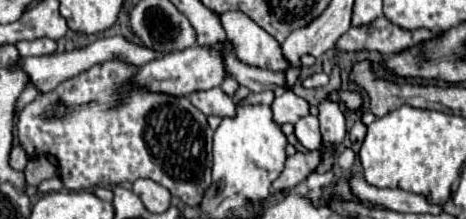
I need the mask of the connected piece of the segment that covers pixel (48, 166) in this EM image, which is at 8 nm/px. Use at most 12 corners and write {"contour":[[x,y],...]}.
{"contour":[[48,157],[28,161],[24,169],[28,185],[56,177],[56,163]]}

